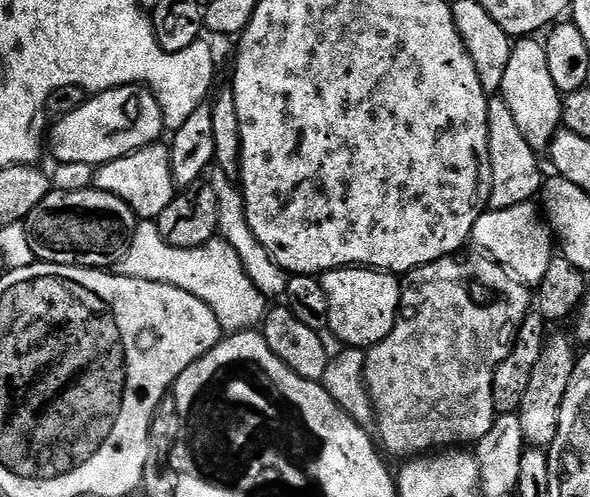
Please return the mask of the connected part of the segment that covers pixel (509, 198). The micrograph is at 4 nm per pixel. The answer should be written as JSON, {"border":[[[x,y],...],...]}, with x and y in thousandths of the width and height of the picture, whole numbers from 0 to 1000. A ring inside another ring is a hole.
{"border":[[[831,199],[825,258],[836,352],[827,416],[834,423],[866,423],[881,410],[908,404],[917,392],[917,378],[927,354],[925,348],[917,348],[912,300],[903,298],[893,286],[893,278],[886,278],[886,262],[880,262],[880,245],[873,245],[873,229],[866,225],[866,213],[859,213],[856,201]]]}

